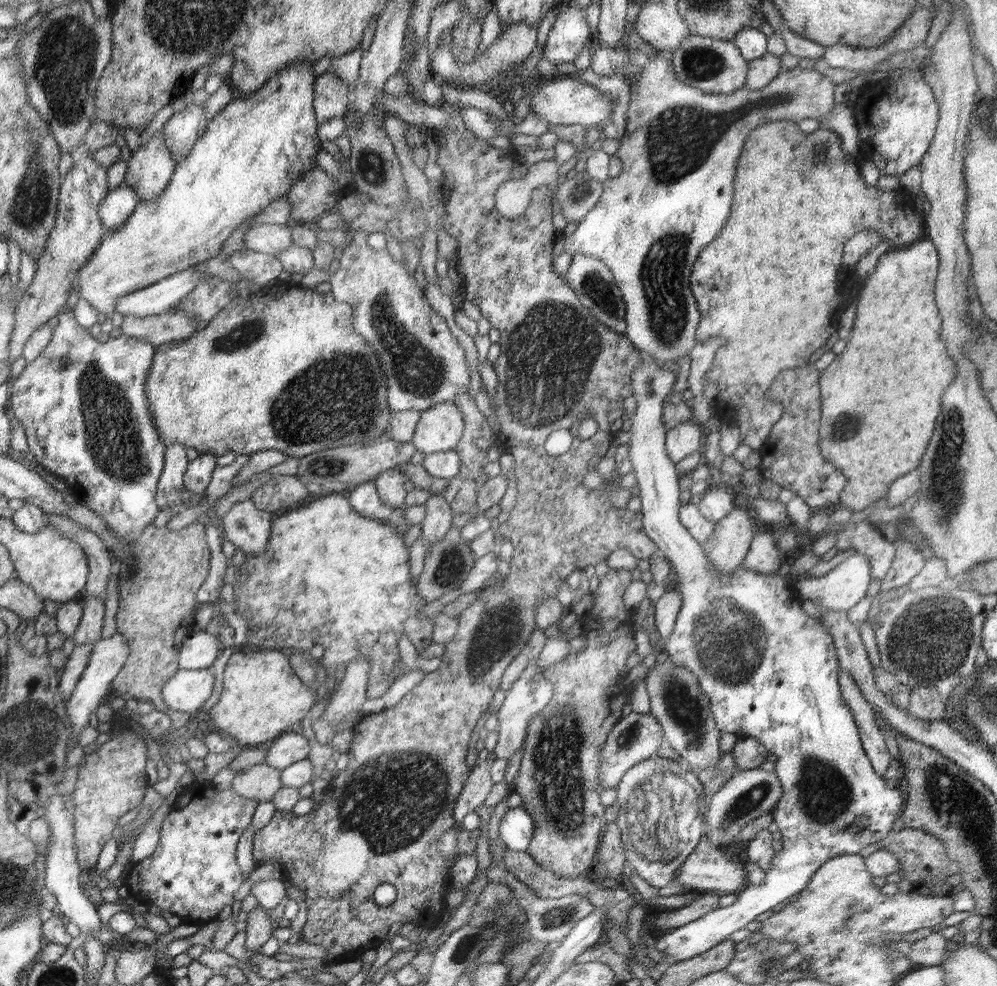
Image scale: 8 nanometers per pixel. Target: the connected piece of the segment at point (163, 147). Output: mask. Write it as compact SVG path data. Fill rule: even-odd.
M160 133L132 152L123 184L135 190L139 201L152 201L170 184L175 166L174 155Z

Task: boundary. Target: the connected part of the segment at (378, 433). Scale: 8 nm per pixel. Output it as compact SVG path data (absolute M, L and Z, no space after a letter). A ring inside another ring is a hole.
M278 281L272 287L266 285L254 294L231 300L210 324L189 337L155 347L154 362L151 364L151 369L148 369L145 388L146 399L152 409L152 419L155 420L156 428L159 428L163 445L170 446L180 442L187 450L196 448L199 456L212 454L216 455L216 458L230 451L236 455L250 455L254 451L278 450L290 458L301 459L330 448L372 444L378 441L380 437L388 434L391 426L392 410L389 404L387 375L383 367L378 364L376 354L372 354L371 343L368 346L367 339L355 333L352 317L354 317L354 306L348 302L340 302L331 291L318 293L314 288L303 288L296 281L292 283Z

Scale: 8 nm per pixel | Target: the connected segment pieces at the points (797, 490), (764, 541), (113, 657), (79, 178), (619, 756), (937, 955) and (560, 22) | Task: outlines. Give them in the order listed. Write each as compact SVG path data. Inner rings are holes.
M814 364L788 368L778 374L769 386L768 398L781 403L785 409L766 442L760 448L762 462L758 467L762 477L778 484L782 489L792 490L810 508L831 507L839 499L847 478L834 467L819 450L821 416L821 372Z
M767 529L754 534L753 542L741 565L760 574L777 574L783 561L784 553L776 545L774 534Z
M118 631L113 636L110 636L110 638L101 638L91 647L91 656L87 669L84 670L79 684L75 686L67 706L68 716L72 721L72 728L74 728L73 734L77 739L84 726L89 725L88 718L90 714L92 712L96 713L98 706L100 706L100 701L107 696L111 689L111 682L120 673L130 653L130 646L127 643L126 637Z
M78 154L71 169L64 175L60 189L59 216L51 232L47 246L36 261L36 272L15 310L14 330L9 342L9 362L13 363L23 354L30 335L54 318L66 304L70 291L75 286L79 268L94 254L105 236L98 205L109 194L106 168L102 168L91 154Z
M632 711L620 721L620 726L616 725L611 730L611 736L607 737L603 752L603 765L599 766L599 780L604 788L616 788L619 780L632 767L643 760L648 760L657 756L660 748L667 748L668 741L665 739L663 728L660 722L652 714L638 714Z
M932 932L927 938L912 944L907 958L918 967L936 967L944 962L948 952L956 948L958 945L946 940L940 932Z
M570 5L557 14L544 46L544 58L552 64L573 62L584 48L590 28L583 8Z

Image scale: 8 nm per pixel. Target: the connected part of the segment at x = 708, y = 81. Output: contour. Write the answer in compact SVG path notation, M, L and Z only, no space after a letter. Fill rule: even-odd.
M698 34L687 36L680 42L680 47L671 52L669 61L678 80L706 94L732 94L745 86L749 69L749 61L741 56L734 42Z

